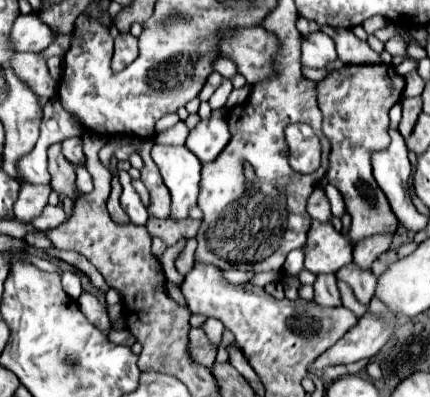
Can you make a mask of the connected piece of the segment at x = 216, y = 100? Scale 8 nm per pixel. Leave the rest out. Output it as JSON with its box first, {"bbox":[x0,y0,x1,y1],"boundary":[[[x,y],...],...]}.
{"bbox":[209,78,233,110],"boundary":[[[223,78],[221,86],[219,86],[219,88],[213,92],[213,96],[209,98],[209,104],[211,104],[211,108],[213,108],[213,110],[219,110],[219,108],[223,108],[223,106],[225,106],[225,102],[227,102],[227,98],[229,98],[229,94],[231,94],[231,90],[233,90],[231,82],[229,82],[227,78]]]}

